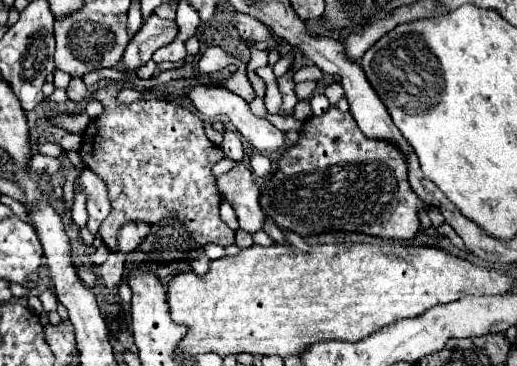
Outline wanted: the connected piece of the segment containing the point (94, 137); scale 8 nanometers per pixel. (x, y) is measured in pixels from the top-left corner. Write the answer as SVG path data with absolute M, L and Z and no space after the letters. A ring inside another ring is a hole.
M109 85L93 93L105 105L105 113L83 131L81 155L107 185L111 213L101 223L99 235L109 251L117 253L117 233L129 221L143 221L151 227L149 235L135 251L125 253L127 265L155 261L167 265L165 253L189 253L199 247L169 245L231 245L235 231L219 215L221 193L211 167L223 159L223 151L205 135L205 123L187 107L173 101L133 101L119 105L115 95L121 87ZM161 245L161 247L153 247Z

